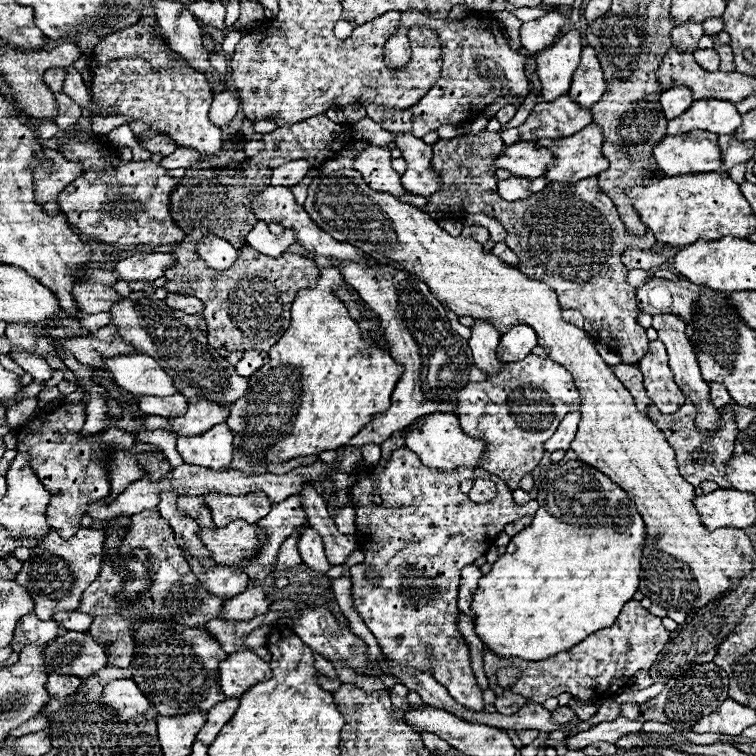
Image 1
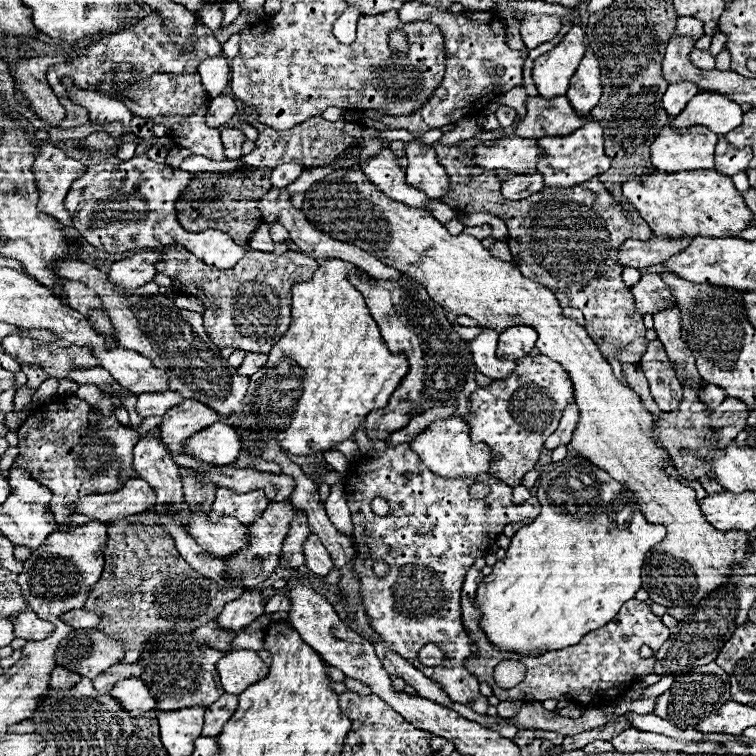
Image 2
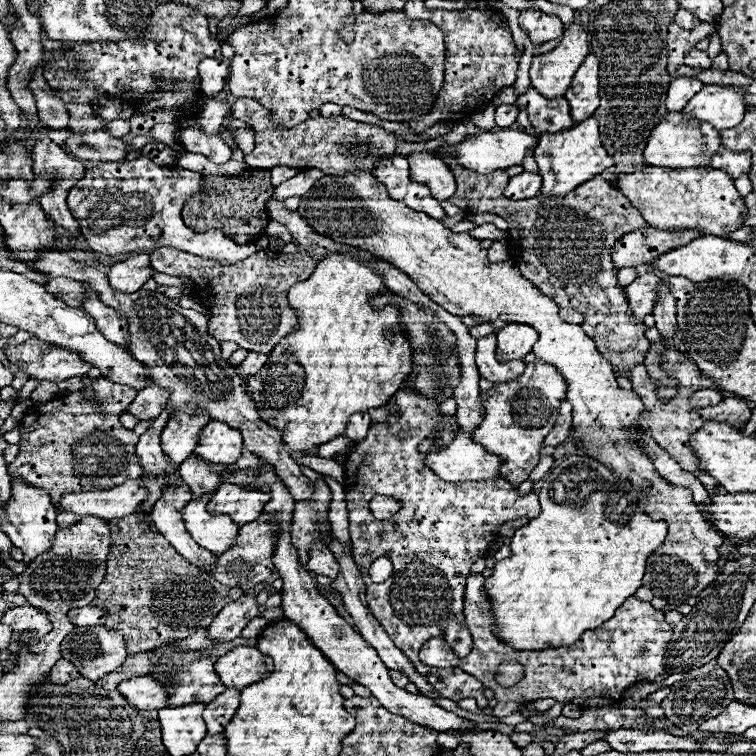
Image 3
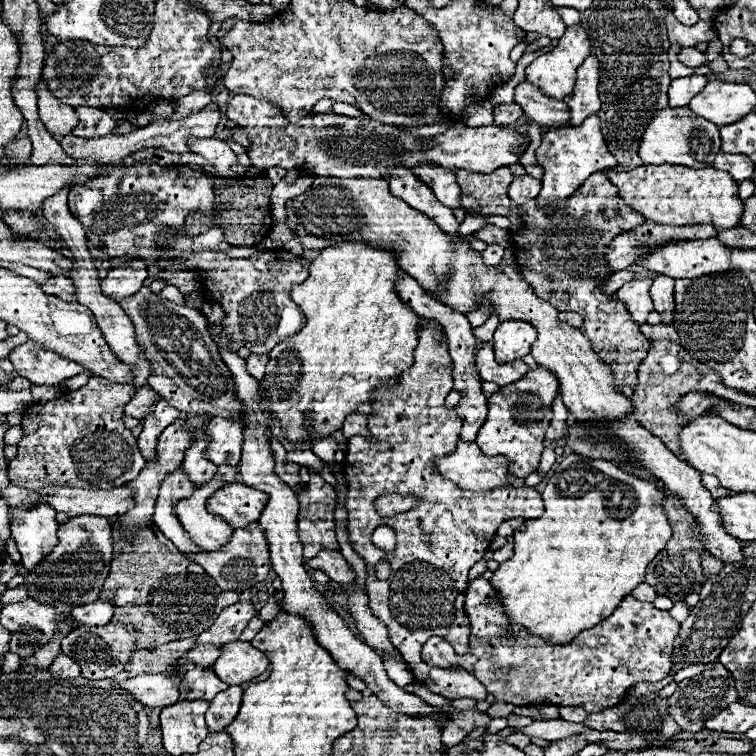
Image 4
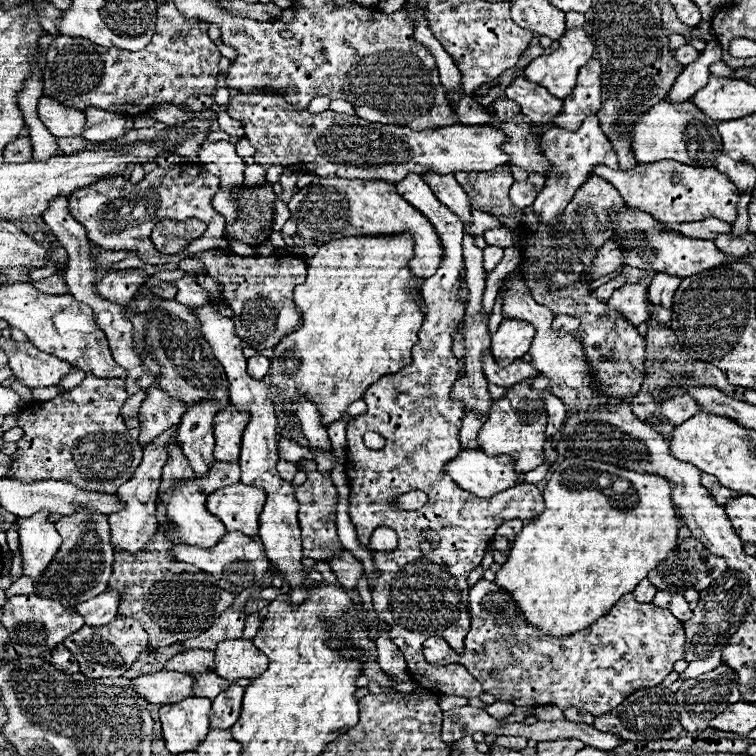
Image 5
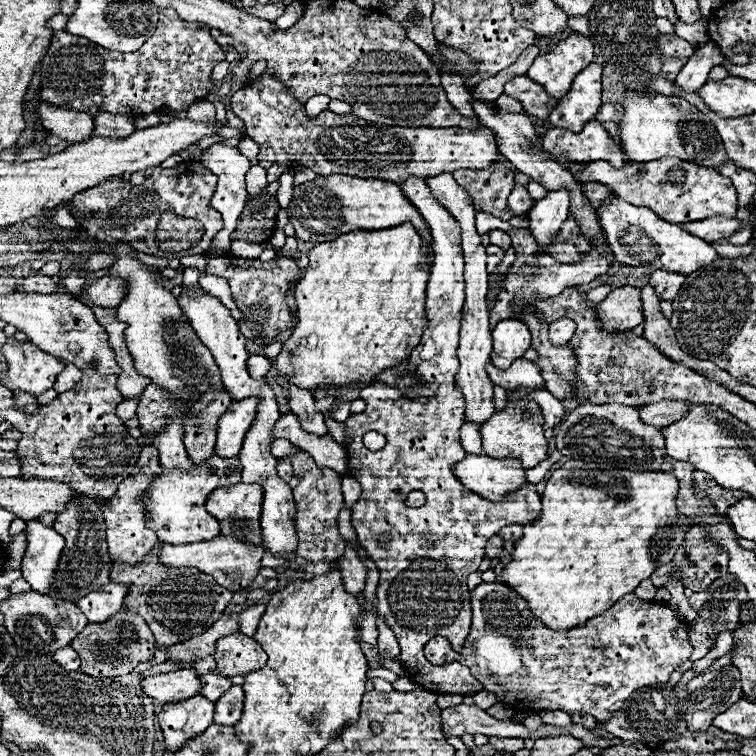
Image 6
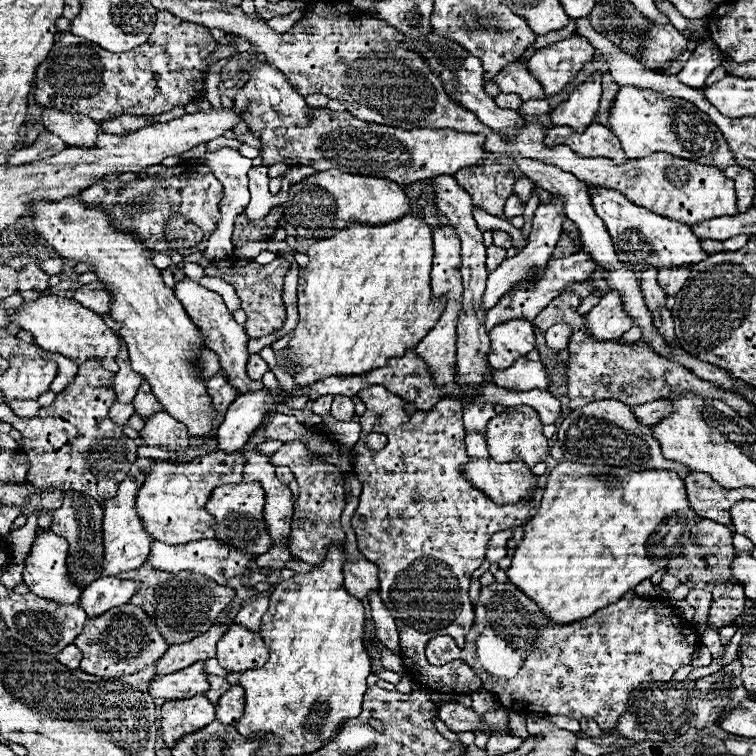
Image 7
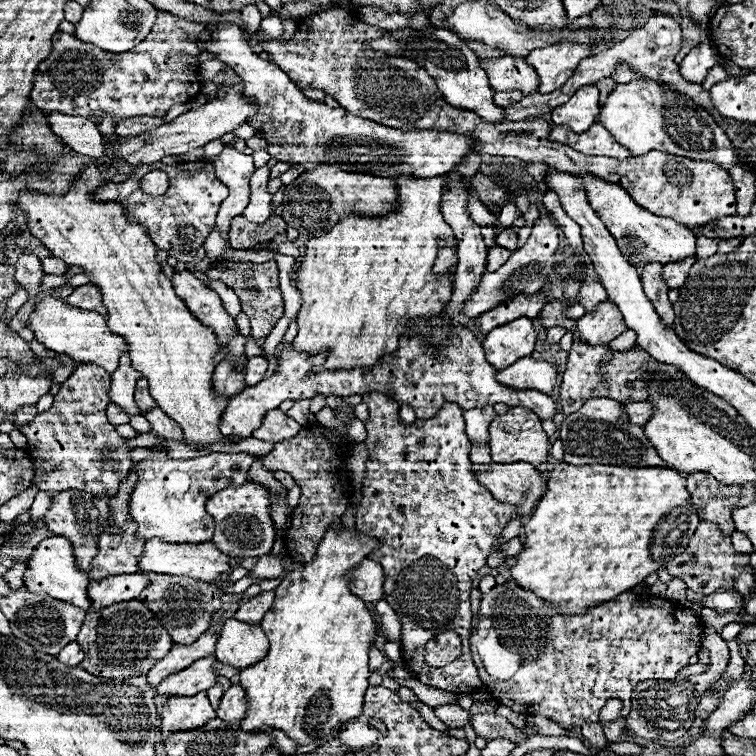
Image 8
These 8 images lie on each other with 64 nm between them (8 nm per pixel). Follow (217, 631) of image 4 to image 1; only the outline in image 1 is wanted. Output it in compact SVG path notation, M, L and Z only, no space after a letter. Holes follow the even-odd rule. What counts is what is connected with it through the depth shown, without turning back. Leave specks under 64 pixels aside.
M262 586L248 588L240 596L234 596L228 600L222 608L224 620L252 620L260 614L266 614L270 606L270 600L266 598L266 590Z

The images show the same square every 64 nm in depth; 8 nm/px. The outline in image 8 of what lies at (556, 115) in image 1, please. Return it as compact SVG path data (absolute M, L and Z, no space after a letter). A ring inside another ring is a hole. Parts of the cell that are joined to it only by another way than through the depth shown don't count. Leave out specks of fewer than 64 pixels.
M502 56L490 64L482 62L482 68L486 70L486 74L490 78L490 86L496 92L520 90L524 96L538 92L540 80L538 80L536 72L528 66L526 58Z

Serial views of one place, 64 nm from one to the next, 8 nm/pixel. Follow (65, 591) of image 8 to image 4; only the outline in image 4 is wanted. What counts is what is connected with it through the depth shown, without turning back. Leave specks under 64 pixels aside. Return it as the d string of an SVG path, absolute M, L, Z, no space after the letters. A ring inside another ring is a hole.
M40 502L34 508L10 508L8 512L10 532L22 554L22 566L32 570L58 544L56 510L46 502Z

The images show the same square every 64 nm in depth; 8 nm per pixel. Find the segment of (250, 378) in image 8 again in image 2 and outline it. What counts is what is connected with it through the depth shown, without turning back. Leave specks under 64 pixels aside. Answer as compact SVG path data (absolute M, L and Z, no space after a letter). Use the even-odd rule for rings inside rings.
M246 352L244 362L240 364L238 372L240 372L240 376L252 376L252 374L254 374L254 372L258 372L266 362L268 362L268 354L254 354L254 352Z

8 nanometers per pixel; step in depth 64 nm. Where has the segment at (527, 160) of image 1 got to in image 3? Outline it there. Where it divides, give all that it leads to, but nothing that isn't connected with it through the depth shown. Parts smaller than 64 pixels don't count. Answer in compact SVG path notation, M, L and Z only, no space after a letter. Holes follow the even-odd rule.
M498 128L498 132L490 132L484 130L482 134L470 136L466 138L462 144L456 146L444 146L446 152L456 150L458 152L458 164L462 164L464 168L470 168L474 172L494 172L494 170L502 170L502 168L510 168L510 166L522 166L526 152L530 148L536 146L536 136L524 134L520 130L510 130L510 128Z

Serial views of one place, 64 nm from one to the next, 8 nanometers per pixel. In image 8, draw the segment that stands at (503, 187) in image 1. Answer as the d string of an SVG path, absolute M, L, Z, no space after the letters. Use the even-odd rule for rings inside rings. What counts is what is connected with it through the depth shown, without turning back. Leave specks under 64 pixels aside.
M514 202L504 204L504 208L502 208L502 210L500 210L500 214L498 214L500 224L494 228L494 230L496 230L496 234L498 234L498 232L502 232L504 228L512 226L512 222L514 222L516 218L520 218L520 216L522 216L522 212L516 208L516 204L514 204Z

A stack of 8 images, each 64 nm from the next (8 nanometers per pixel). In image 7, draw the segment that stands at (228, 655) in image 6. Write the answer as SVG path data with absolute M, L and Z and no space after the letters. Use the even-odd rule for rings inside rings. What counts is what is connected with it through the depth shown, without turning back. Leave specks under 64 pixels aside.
M238 624L228 628L228 632L218 640L216 650L216 660L226 672L244 672L268 662L268 650L260 634L244 630Z

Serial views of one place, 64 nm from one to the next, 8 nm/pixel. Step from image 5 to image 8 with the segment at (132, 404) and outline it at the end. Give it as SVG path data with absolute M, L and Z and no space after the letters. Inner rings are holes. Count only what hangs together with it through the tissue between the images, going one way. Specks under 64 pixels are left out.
M110 404L110 406L108 406L108 420L110 420L114 426L118 426L118 424L128 424L130 416L128 416L128 412L122 412L120 406Z

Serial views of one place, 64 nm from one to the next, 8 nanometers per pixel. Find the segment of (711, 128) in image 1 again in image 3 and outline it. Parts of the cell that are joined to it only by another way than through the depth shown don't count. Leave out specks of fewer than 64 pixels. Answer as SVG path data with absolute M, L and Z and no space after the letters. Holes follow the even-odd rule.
M704 86L688 100L682 114L686 120L694 118L712 124L718 132L734 128L742 122L746 104L742 102L744 90L726 86Z

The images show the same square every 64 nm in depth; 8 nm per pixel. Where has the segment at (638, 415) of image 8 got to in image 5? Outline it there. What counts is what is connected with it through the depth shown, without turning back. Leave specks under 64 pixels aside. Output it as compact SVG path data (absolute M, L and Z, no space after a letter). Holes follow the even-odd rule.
M674 396L658 408L660 420L668 420L672 424L682 424L684 420L692 418L698 412L700 412L700 404L690 396Z

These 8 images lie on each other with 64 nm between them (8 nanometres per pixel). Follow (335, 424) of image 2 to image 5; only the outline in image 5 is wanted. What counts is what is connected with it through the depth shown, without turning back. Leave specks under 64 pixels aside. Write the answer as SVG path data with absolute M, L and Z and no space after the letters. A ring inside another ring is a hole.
M410 234L396 236L358 236L332 240L322 244L308 260L308 276L304 284L294 288L294 302L302 312L302 326L286 336L278 346L274 346L274 356L270 358L268 388L276 394L272 402L288 416L296 420L296 400L306 396L320 412L320 424L328 428L334 422L340 422L348 406L356 400L362 400L364 392L382 376L396 374L412 362L412 348L418 344L418 330L424 322L414 292L420 288L422 280L412 276L406 268L412 258L414 240Z

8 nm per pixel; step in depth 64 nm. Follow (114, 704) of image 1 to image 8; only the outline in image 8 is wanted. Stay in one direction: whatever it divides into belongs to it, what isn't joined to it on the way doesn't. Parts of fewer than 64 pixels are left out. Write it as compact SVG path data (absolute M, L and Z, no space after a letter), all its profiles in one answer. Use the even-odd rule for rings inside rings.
M214 656L208 658L200 658L196 660L192 666L164 678L158 686L156 686L156 694L158 696L194 696L196 692L204 692L208 688L212 688L212 684L216 682L216 672L214 672Z

